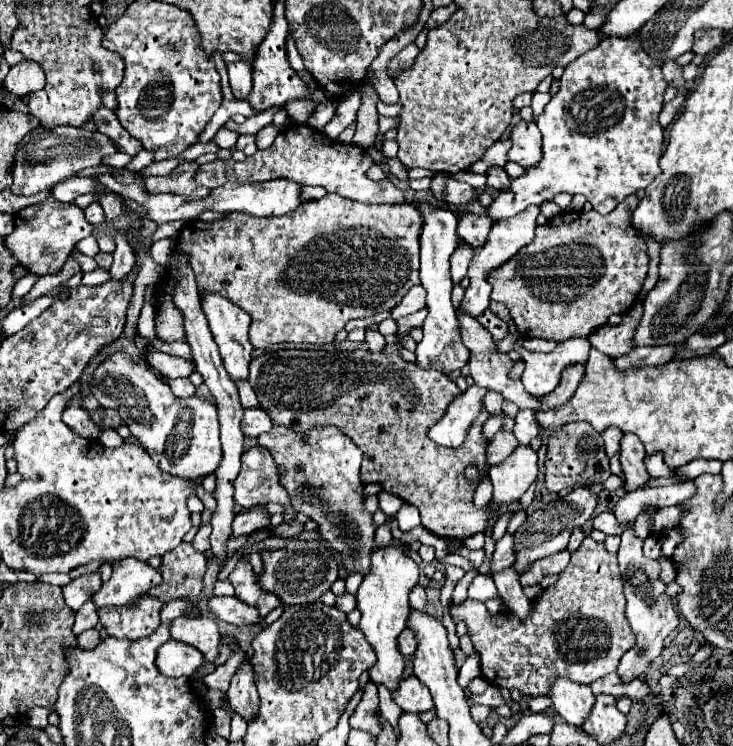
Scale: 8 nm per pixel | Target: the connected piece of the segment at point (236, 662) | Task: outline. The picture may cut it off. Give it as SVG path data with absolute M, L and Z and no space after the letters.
M233 643L233 655L223 665L217 665L215 673L211 673L211 675L205 677L205 685L209 689L223 689L223 691L227 691L229 689L229 683L231 683L231 677L241 667L243 657L245 657L243 649L237 643Z

